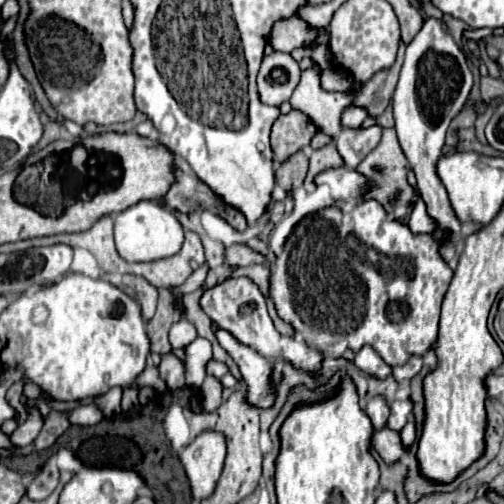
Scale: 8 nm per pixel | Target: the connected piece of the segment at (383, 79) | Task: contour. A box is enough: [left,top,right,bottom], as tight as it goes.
[352,45,404,117]

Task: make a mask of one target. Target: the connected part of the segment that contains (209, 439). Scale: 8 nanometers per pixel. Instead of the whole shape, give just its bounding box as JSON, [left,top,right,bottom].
[180,431,226,501]

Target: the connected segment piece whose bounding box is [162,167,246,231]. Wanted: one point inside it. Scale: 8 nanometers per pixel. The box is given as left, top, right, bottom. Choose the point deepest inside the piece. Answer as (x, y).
(186, 190)

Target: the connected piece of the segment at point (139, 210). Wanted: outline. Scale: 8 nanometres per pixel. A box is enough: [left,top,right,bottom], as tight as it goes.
[114,201,184,261]

